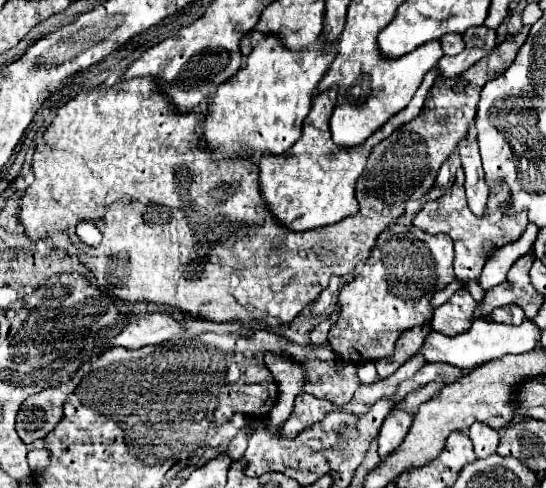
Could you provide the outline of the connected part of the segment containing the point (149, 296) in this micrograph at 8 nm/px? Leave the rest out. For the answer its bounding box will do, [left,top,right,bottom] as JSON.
[19,26,529,328]

